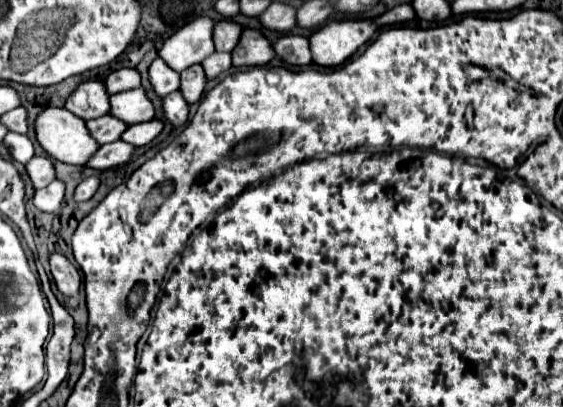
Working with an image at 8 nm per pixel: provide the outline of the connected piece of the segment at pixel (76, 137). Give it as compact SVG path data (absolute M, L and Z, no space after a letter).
M43 109L35 121L37 141L55 159L69 165L87 165L101 147L85 127L85 121L61 109Z

